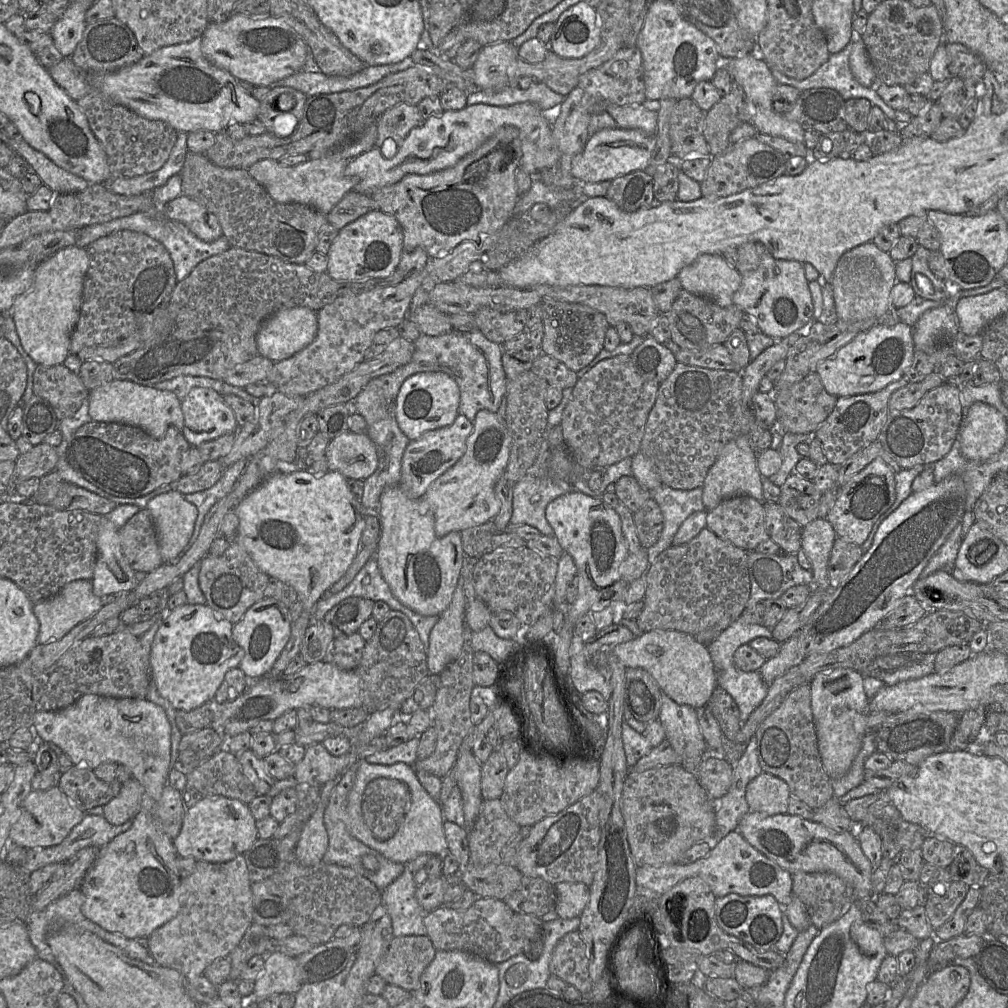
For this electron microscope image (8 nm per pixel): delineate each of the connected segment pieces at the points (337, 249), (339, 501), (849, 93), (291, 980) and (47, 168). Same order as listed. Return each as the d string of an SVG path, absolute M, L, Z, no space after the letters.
M379 209L369 211L339 230L327 253L328 275L337 282L360 282L372 278L385 278L398 267L403 251L403 230L392 215Z
M310 471L276 472L253 489L235 509L239 525L237 541L248 551L257 567L293 587L303 604L300 617L292 622L290 638L266 677L278 677L287 665L299 655L305 632L310 624L317 623L314 610L326 591L335 584L353 563L360 549L366 514L361 501L348 487L340 473L328 471L314 474Z
M852 32L852 39L847 44L847 46L838 53L830 54L828 60L822 66L820 66L811 76L809 76L808 78L804 80L796 80L793 78L789 78L786 75L782 74L780 71L773 68L770 68L771 73L773 74L778 84L793 86L797 88L800 92L807 91L810 89L815 89L815 88L829 88L829 89L833 89L837 91L845 101L849 99L853 99L853 98L866 98L870 101L872 106L879 107L884 112L886 117L895 121L899 130L898 132L900 133L900 131L903 128L905 128L908 124L896 120L896 115L895 115L896 111L892 107L890 107L879 96L878 92L873 87L862 86L854 78L849 67L849 58L852 52L853 43L854 41L853 41L853 32Z
M280 952L267 953L261 975L255 980L253 1005L279 993L295 994L302 986L297 957Z
M10 138L7 145L30 164L31 169L55 194L81 192L89 186L87 180L59 167L23 139Z

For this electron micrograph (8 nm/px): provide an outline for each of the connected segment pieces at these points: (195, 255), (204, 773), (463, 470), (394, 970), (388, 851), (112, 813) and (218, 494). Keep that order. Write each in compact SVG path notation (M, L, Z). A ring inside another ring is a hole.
M136 212L129 216L124 216L121 218L116 218L107 222L102 222L99 224L90 225L79 230L75 246L85 248L96 241L97 239L108 236L112 233L121 230L131 230L135 232L140 232L150 236L151 238L159 241L165 246L170 254L174 265L175 275L178 281L183 280L187 277L190 272L203 260L220 254L228 250L231 245L227 238L222 235L217 240L212 242L206 242L195 236L184 224L176 220L169 219L165 216L158 215L152 216L147 212Z
M220 749L212 758L187 774L186 777L187 788L199 791L203 797L225 796L238 799L248 805L257 796L253 785L243 774L237 756L226 749Z
M488 410L478 411L473 421L473 431L466 440L464 455L437 478L422 497L433 511L437 537L494 519L499 512L495 485L506 469L510 446L511 438L505 419Z
M427 935L394 937L379 960L375 974L387 984L413 992L437 950Z
M361 759L359 762L356 779L348 796L346 826L349 833L387 859L402 864L407 864L421 854L439 855L442 859L449 854L443 829L445 820L442 805L435 801L421 785L413 766L402 762L392 765L370 764L365 759ZM377 777L393 779L408 785L407 799L402 799L402 806L405 806L406 815L389 842L374 837L361 812L360 798L363 796L366 787Z
M131 778L122 784L119 794L103 806L103 817L113 825L122 825L132 820L140 809L144 793L143 785Z
M242 459L227 467L220 480L211 488L184 495L187 502L197 508L197 518L195 521L192 537L182 552L187 552L197 540L204 518L210 509L220 500L225 498L234 488L241 477L248 463L248 459Z

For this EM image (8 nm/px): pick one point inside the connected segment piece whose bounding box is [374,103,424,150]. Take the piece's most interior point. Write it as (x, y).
(396, 123)

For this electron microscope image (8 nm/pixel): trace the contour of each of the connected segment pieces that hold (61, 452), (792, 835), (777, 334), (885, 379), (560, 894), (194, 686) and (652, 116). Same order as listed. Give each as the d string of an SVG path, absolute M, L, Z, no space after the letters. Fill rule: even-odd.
M91 421L84 424L56 448L56 471L61 478L106 499L99 489L120 498L140 498L165 485L175 484L182 476L181 462L191 445L175 427L159 439L136 426L115 422Z
M752 811L743 816L737 830L750 845L791 874L796 871L834 873L852 887L855 901L875 897L871 862L851 832L837 833L820 823L787 813L770 816Z
M766 250L755 270L741 274L740 286L733 293L732 304L750 315L760 332L773 339L780 340L794 332L802 332L813 320L811 294L801 264L776 259Z
M902 322L887 326L877 324L859 333L831 357L816 367L824 389L836 397L850 397L877 392L900 380L911 365L915 347L912 328Z
M560 882L555 885L556 903L554 911L558 918L580 917L589 900L589 886L579 882Z
M185 604L163 615L150 651L159 694L176 710L191 711L214 699L226 673L239 666L244 650L234 640L233 624L207 604Z
M609 104L606 111L614 118L619 128L637 129L655 136L657 131L657 112L643 104L618 106Z

